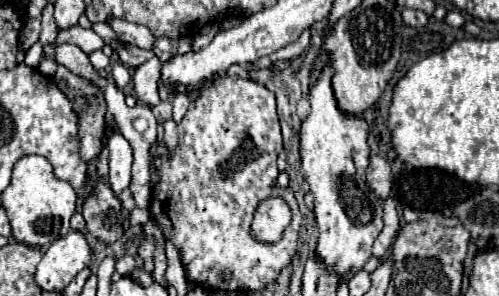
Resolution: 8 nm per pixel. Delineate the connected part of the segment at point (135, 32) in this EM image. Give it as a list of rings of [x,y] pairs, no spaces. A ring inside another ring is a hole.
[[[112,18],[108,24],[114,28],[120,42],[124,42],[124,44],[134,44],[134,46],[146,48],[146,50],[150,50],[154,44],[154,36],[146,26],[132,24],[132,22],[118,20],[118,18]]]

